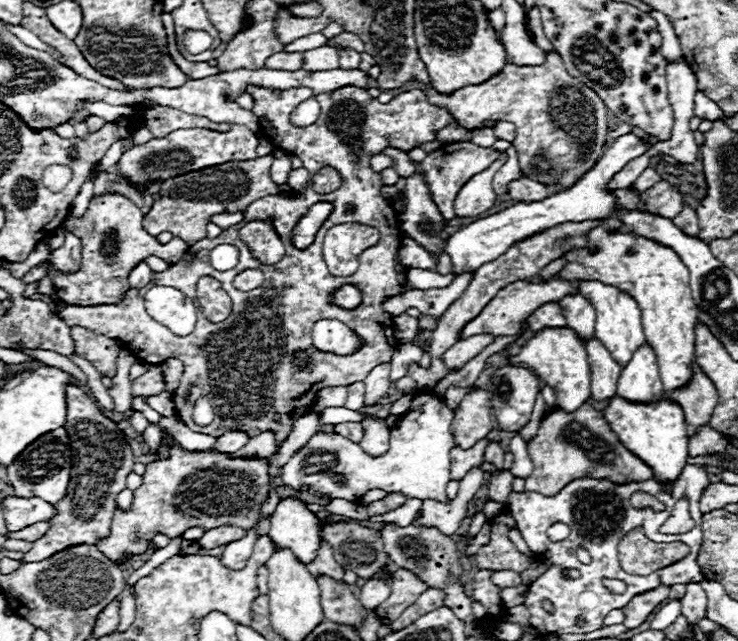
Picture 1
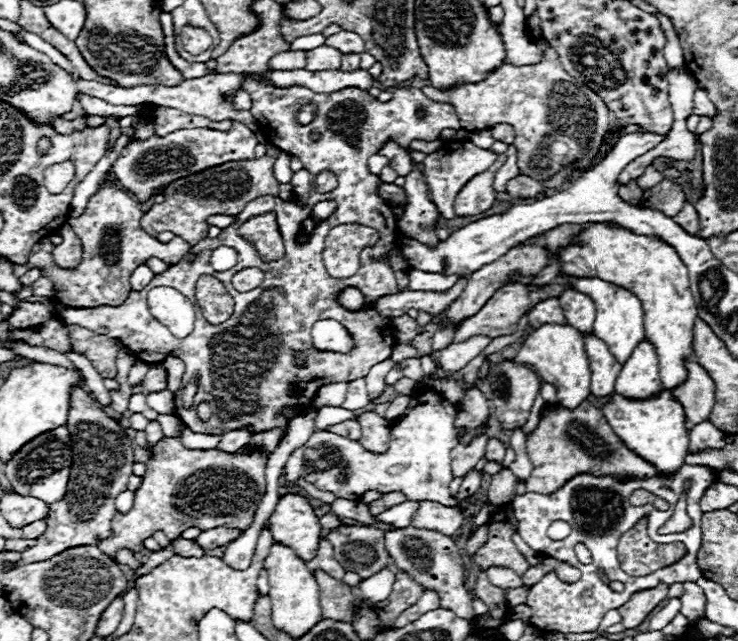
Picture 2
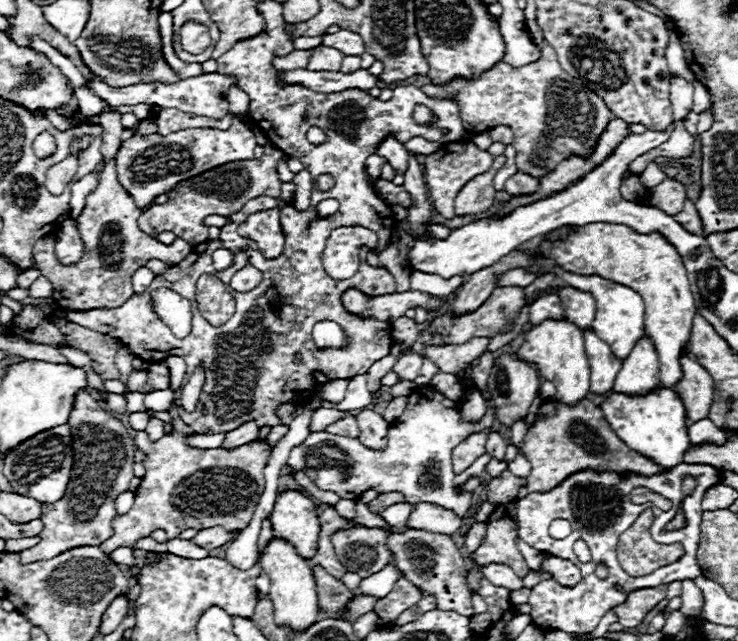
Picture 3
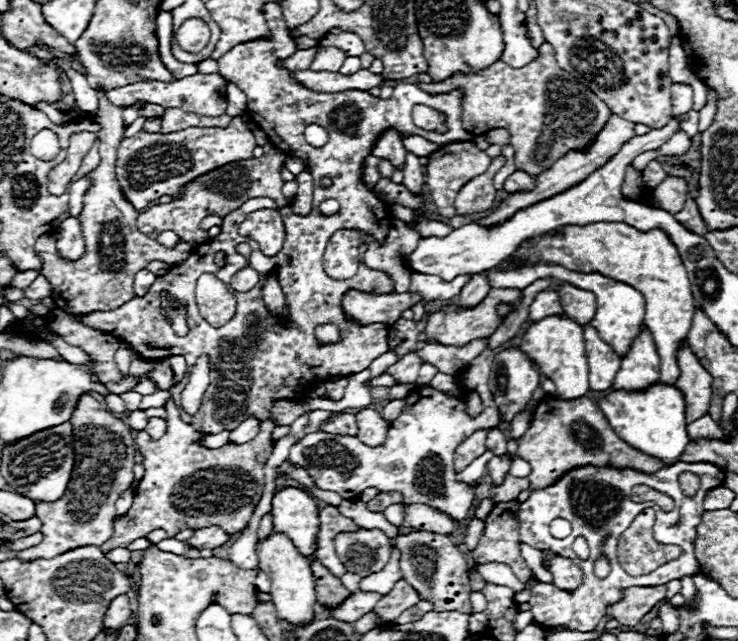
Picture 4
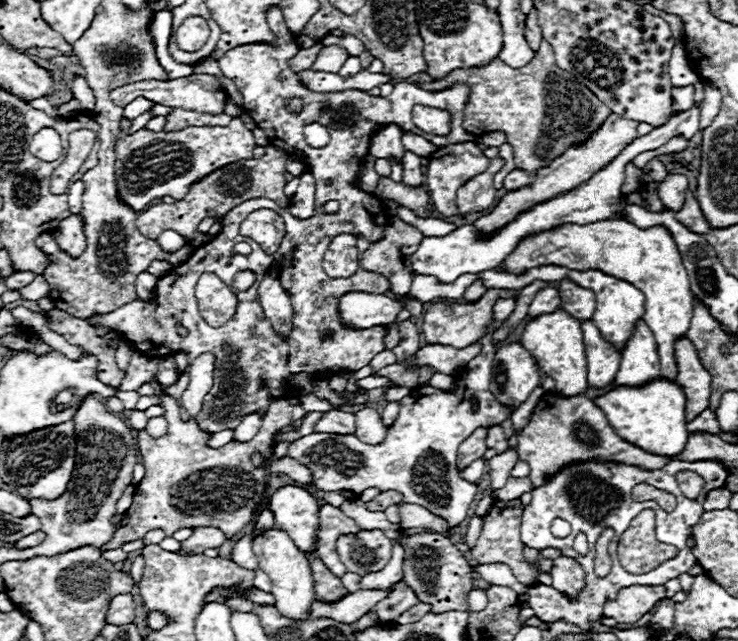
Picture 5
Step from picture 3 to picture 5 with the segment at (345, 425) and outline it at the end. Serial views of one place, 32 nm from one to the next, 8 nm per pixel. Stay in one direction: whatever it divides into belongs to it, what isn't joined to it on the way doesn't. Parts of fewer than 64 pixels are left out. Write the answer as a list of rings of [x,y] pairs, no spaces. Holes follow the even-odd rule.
[[[330,410],[326,416],[316,424],[316,432],[334,434],[354,434],[356,432],[356,420],[354,414]]]

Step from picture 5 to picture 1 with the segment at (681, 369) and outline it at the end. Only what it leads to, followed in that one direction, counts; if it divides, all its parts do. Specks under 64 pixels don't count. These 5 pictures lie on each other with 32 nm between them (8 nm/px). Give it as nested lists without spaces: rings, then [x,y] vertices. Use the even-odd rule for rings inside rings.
[[[694,364],[694,376],[690,380],[690,384],[686,388],[674,390],[670,392],[670,402],[676,402],[678,406],[682,406],[684,412],[684,420],[688,426],[688,438],[696,434],[698,426],[708,424],[708,420],[712,418],[712,412],[718,404],[718,396],[716,396],[716,388],[710,382],[710,378],[700,372],[700,366]]]

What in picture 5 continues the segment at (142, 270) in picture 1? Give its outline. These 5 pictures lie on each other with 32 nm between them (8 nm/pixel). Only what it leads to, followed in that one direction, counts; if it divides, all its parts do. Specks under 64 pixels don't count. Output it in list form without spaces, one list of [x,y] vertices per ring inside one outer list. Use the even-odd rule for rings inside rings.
[[[140,272],[140,274],[136,276],[136,294],[138,294],[138,298],[146,300],[146,298],[150,296],[156,280],[158,280],[158,278],[156,278],[154,274],[150,274],[150,272]]]

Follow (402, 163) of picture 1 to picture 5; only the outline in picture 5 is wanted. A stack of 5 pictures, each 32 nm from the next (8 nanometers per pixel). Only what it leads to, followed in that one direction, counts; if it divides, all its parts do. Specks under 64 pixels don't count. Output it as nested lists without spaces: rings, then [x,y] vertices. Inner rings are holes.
[[[386,126],[386,128],[380,128],[376,134],[374,134],[374,140],[370,140],[370,154],[376,156],[376,158],[396,158],[398,162],[402,162],[404,158],[404,146],[400,142],[400,128],[396,126]]]

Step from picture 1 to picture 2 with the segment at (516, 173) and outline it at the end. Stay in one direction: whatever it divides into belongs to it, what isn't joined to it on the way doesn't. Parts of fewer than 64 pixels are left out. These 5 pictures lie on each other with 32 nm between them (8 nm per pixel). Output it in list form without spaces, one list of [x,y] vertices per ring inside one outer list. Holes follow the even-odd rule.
[[[508,146],[506,156],[508,156],[506,164],[504,164],[504,166],[496,172],[496,176],[494,176],[494,190],[496,190],[496,192],[506,192],[506,182],[520,174],[520,168],[518,168],[518,164],[516,164],[516,150],[514,150],[512,146]]]

